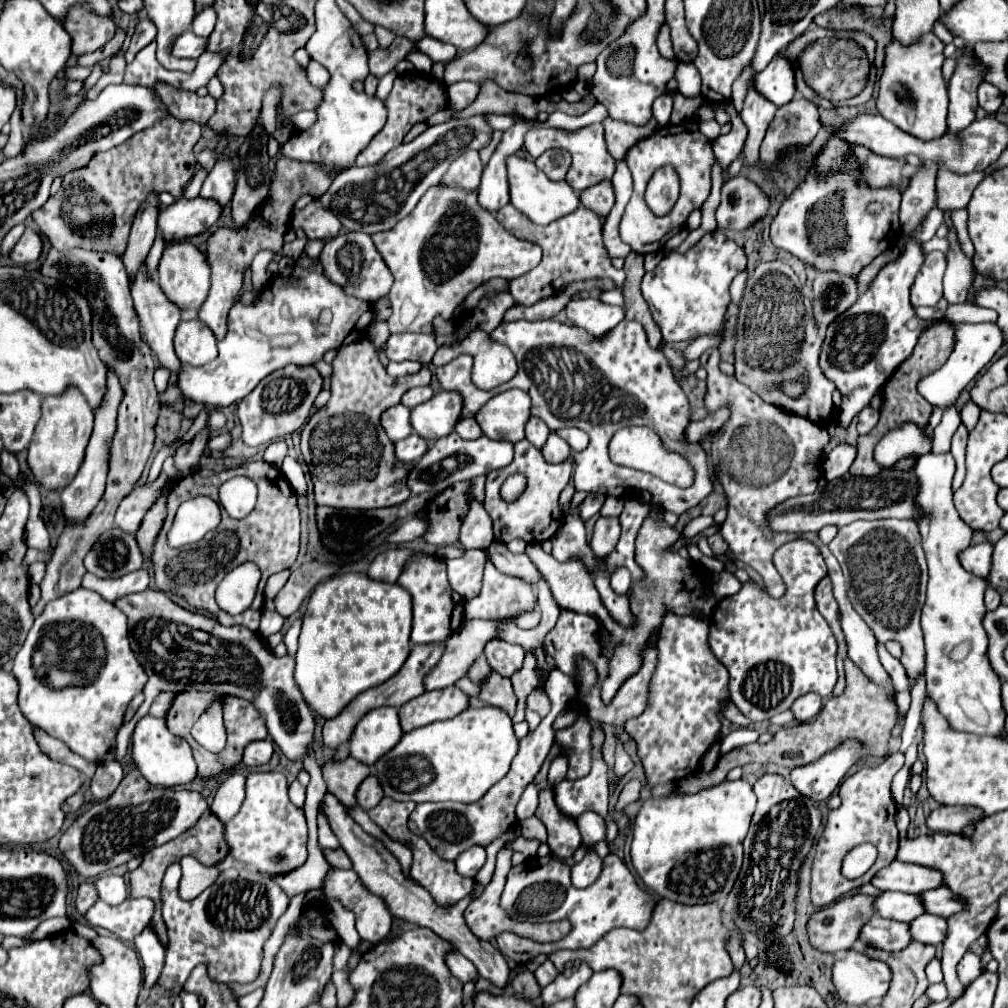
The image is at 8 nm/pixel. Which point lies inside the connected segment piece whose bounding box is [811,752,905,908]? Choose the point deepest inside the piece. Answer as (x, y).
(867, 813)

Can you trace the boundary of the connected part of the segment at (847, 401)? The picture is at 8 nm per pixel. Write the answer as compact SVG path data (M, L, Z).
M913 232L905 234L903 238L905 238L903 254L899 258L891 260L889 264L885 264L879 270L879 274L875 276L875 280L869 284L869 288L865 292L861 292L859 300L843 316L839 316L839 320L835 320L835 324L831 324L831 328L827 328L827 336L825 336L823 350L821 350L821 368L823 368L825 376L829 380L833 380L837 384L837 390L843 394L841 414L839 414L841 428L847 428L851 424L853 416L857 416L865 406L871 404L873 396L889 380L891 372L895 372L899 368L899 364L903 364L911 356L911 352L917 344L919 332L923 332L923 328L927 328L927 322L915 316L913 306L909 302L909 290L915 282L917 272L921 270L921 266L925 262L923 244L913 238Z

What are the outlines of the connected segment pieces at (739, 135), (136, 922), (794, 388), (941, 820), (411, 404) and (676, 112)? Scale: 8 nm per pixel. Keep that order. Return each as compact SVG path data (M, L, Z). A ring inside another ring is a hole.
M731 102L727 104L719 104L719 108L723 108L729 116L731 116L731 122L733 122L733 128L729 134L725 136L719 136L715 142L713 142L713 152L715 152L715 158L721 166L721 172L727 174L727 168L729 164L741 156L743 152L743 146L745 146L745 138L747 138L747 126L743 124L739 112L735 112L735 106Z
M127 898L119 906L109 906L99 900L87 914L87 924L93 928L107 928L121 940L133 940L153 918L151 898Z
M805 380L803 382L783 382L783 384L779 384L777 388L783 392L783 394L787 394L789 398L799 398L803 392L805 392Z
M941 806L929 814L927 826L935 832L961 834L967 826L983 820L983 810L977 806Z
M429 386L413 388L413 390L409 390L409 392L405 392L405 394L403 394L401 404L403 404L403 406L407 406L407 408L415 408L415 406L419 406L419 404L427 402L431 396L433 396L433 390L431 390Z
M675 92L673 96L675 96L675 104L673 104L673 114L671 114L671 124L681 124L681 122L689 120L701 106L701 98L687 100L679 92Z

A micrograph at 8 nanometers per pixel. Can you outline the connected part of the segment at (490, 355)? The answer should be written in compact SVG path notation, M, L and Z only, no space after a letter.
M473 332L463 344L459 344L459 348L439 348L433 356L433 366L439 368L463 352L471 354L475 360L473 384L477 388L497 388L517 374L517 360L513 352L505 344L491 340L485 332Z

